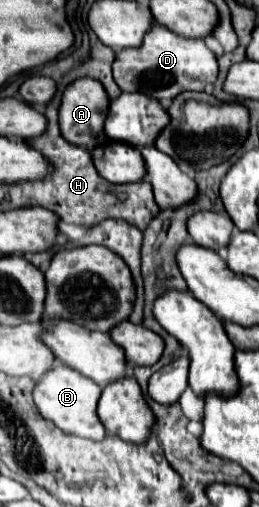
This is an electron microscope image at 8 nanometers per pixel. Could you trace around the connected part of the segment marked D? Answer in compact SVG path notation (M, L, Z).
M153 25L139 47L121 49L115 55L113 77L121 91L143 91L157 101L171 101L183 91L207 91L217 79L217 59L203 39L179 37L161 25Z

